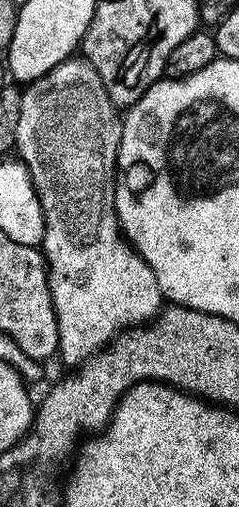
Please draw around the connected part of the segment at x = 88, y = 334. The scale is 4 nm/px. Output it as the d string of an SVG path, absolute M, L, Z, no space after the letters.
M70 58L59 66L55 66L43 78L34 80L21 93L21 105L19 106L19 134L17 135L16 155L29 172L33 183L33 189L41 203L41 216L45 220L45 232L41 236L39 248L44 253L45 265L48 268L49 288L51 302L54 304L54 312L58 320L58 346L59 359L66 364L66 369L73 370L85 363L91 356L97 355L102 348L106 347L118 334L133 326L141 326L153 319L163 307L161 287L155 278L155 270L143 262L138 252L133 251L127 243L121 223L115 210L115 186L117 185L117 155L121 145L122 113L113 104L110 89L99 78L95 66L90 60L84 58Z

